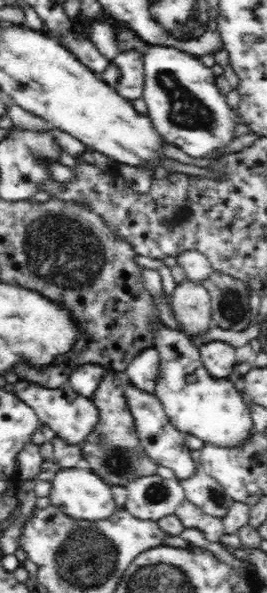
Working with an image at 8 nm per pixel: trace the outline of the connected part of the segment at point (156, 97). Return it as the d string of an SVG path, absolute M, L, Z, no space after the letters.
M129 29L118 30L118 48L120 52L140 52L143 56L144 92L142 98L146 102L148 115L154 121L155 128L171 145L181 149L185 154L194 158L202 158L229 146L235 136L235 110L227 104L225 96L216 85L216 76L211 72L211 67L201 64L201 60L189 52L176 52L167 50L162 46L149 45L139 39Z

